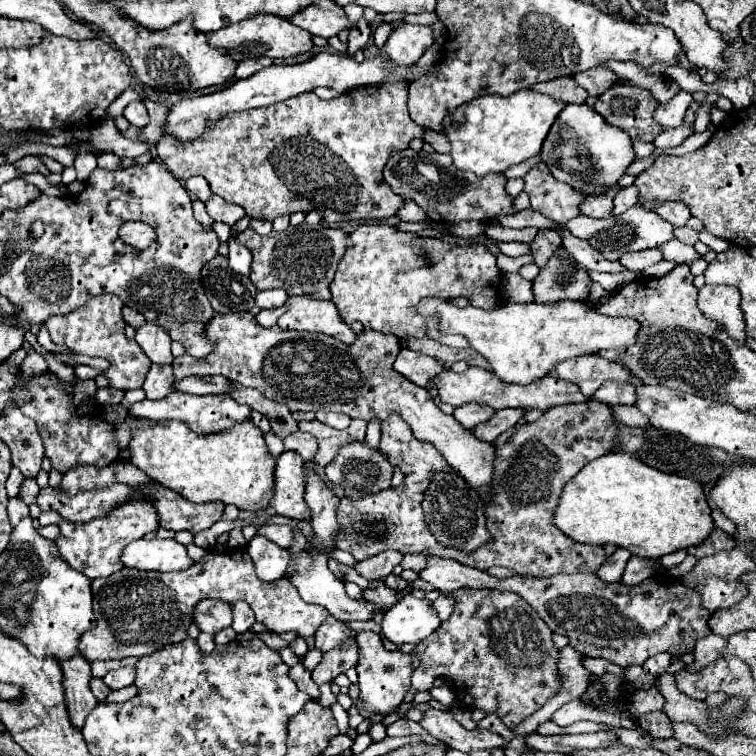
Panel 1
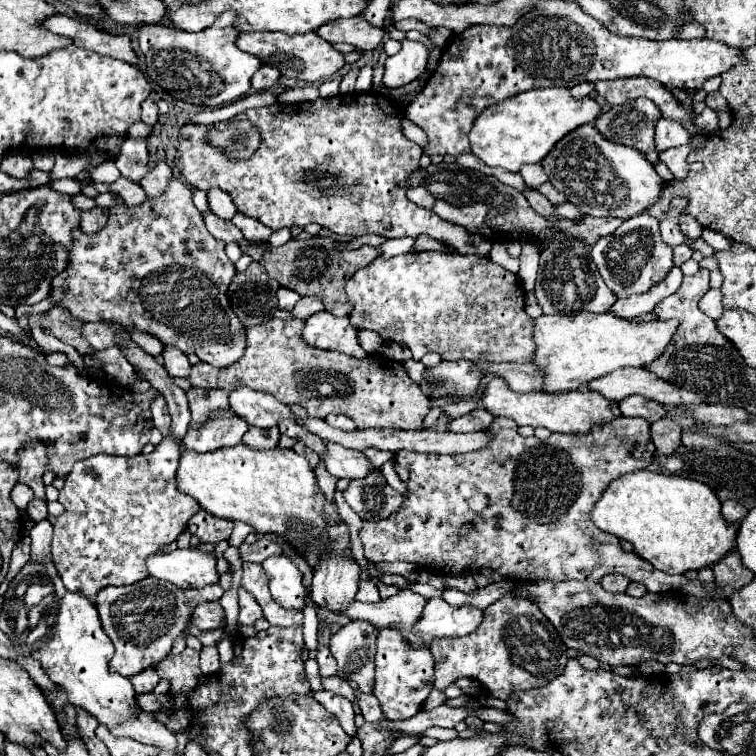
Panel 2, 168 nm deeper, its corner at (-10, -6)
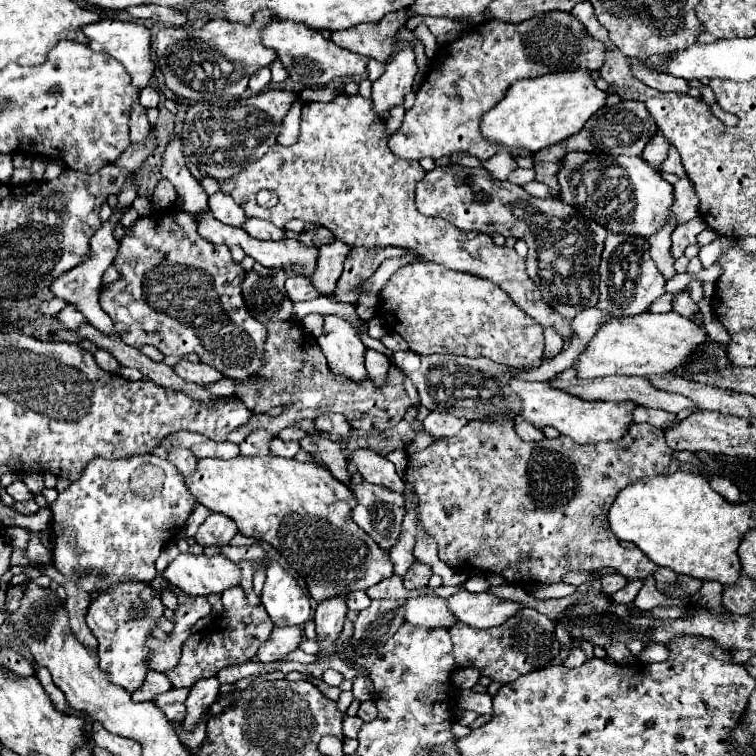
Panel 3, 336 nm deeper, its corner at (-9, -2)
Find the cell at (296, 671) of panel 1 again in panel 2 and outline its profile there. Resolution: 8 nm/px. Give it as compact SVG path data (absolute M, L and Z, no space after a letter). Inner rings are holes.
M311 691L313 699L317 699L327 711L331 711L333 715L337 715L341 727L347 731L347 735L355 737L357 733L357 727L353 723L355 719L355 711L353 711L353 703L347 699L347 697L341 697L341 695L335 695L331 691Z

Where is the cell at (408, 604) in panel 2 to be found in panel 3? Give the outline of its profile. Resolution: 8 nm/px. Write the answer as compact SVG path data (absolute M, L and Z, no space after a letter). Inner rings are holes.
M438 595L414 597L404 605L406 621L420 627L452 627L456 617L450 613L446 599Z

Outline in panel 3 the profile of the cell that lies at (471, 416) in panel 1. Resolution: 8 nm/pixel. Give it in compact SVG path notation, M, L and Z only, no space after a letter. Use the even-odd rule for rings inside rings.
M430 413L424 419L424 431L434 435L434 437L452 437L456 435L468 421L466 419L458 419L450 413Z

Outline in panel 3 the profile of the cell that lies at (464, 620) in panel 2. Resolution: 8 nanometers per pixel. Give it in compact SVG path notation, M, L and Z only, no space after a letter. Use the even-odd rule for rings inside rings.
M466 589L448 597L448 607L460 623L478 629L498 627L524 609L524 605L516 601L500 599L492 593L470 593Z

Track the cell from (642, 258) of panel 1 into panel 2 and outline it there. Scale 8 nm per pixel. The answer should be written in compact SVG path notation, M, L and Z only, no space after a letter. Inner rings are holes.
M679 245L673 249L673 265L681 267L685 261L689 261L693 255L693 249L689 245Z

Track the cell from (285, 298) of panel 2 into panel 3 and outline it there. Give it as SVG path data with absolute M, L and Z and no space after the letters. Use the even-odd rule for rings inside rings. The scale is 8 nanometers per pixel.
M302 275L288 277L286 279L286 291L294 303L296 301L310 301L310 299L316 299L320 295L318 289L312 285L312 279L302 277Z

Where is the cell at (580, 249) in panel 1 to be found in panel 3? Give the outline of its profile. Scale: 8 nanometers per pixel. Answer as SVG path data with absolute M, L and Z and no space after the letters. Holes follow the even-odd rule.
M496 153L492 159L484 161L482 167L486 167L494 179L506 181L506 177L508 177L518 165L516 165L514 157L510 157L508 153Z

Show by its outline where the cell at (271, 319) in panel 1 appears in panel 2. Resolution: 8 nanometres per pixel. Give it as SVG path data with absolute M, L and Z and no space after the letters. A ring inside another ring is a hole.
M301 299L289 313L291 313L291 319L297 319L297 321L305 321L311 313L315 311L321 311L323 305L317 301L317 299Z

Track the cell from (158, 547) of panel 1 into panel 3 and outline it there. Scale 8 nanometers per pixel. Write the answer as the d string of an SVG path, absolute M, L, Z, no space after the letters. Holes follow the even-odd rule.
M178 555L162 573L162 577L184 591L186 595L208 597L212 593L222 595L226 589L240 583L240 567L230 559L216 555Z

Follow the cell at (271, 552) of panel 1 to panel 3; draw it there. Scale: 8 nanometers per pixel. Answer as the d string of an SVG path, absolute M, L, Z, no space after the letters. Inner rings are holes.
M270 561L262 589L262 605L278 627L302 625L310 619L310 599L298 583L276 563Z

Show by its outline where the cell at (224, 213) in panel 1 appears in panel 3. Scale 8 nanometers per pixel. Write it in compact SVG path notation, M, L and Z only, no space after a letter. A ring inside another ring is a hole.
M248 219L246 221L246 233L250 233L252 237L258 237L258 239L272 239L272 241L280 241L286 237L284 229L278 229L274 227L272 223L266 223L262 219Z

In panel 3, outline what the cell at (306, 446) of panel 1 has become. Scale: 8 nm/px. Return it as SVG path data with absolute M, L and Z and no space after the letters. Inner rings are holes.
M358 449L358 451L354 451L352 461L358 465L358 471L362 473L364 481L388 487L388 489L398 491L398 493L404 491L404 481L396 475L394 465L386 457L378 455L376 451Z

